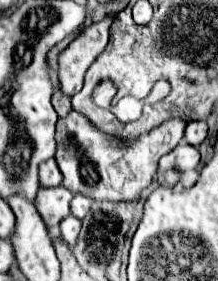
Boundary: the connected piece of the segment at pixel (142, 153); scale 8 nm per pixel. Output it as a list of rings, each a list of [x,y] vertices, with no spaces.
[[[69,112],[57,124],[57,166],[63,172],[63,186],[73,194],[83,194],[93,200],[111,200],[111,202],[137,202],[141,192],[151,184],[157,174],[159,158],[171,152],[183,138],[185,122],[173,118],[153,132],[141,136],[133,144],[119,144],[111,136],[97,132],[91,122],[79,114]]]

